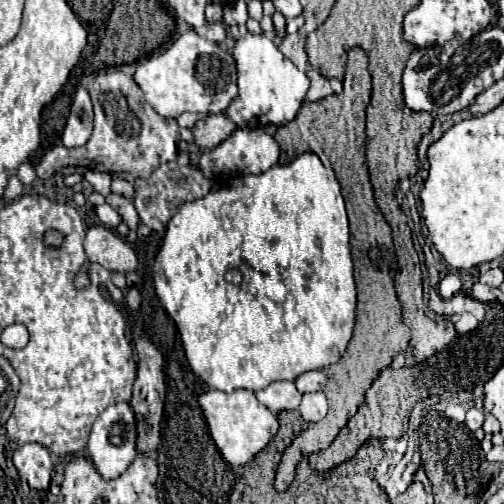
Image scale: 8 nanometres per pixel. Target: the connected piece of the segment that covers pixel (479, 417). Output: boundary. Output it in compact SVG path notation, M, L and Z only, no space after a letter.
M472 407L472 409L466 413L466 425L468 425L468 429L470 429L470 431L478 431L478 429L482 427L482 423L484 423L484 413L482 413L480 409Z

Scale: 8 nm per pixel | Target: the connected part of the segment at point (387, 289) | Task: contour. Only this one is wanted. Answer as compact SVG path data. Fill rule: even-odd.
M354 47L348 51L342 83L342 95L329 95L320 101L303 102L296 120L280 125L274 135L282 151L280 163L290 163L300 153L314 151L326 167L330 165L334 167L338 183L342 185L347 215L350 217L350 247L354 253L354 279L358 285L358 309L356 309L354 335L350 339L346 353L342 355L342 361L328 369L330 381L326 385L326 397L330 403L330 411L326 419L310 425L286 447L280 467L276 471L276 481L274 481L276 491L288 489L302 455L312 451L322 451L334 441L338 431L348 423L348 419L364 403L364 393L372 385L372 381L378 377L378 373L386 369L392 363L392 359L408 347L408 341L410 341L410 329L402 321L402 309L394 291L394 277L392 277L394 245L392 245L390 227L374 201L372 185L368 179L365 123L372 84L371 75L368 73L368 55L360 47ZM306 115L312 115L312 121Z

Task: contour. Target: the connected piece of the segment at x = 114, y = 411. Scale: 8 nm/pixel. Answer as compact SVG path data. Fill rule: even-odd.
M128 403L112 405L96 419L88 437L86 451L100 477L106 481L122 475L128 469L128 465L136 459L136 419Z

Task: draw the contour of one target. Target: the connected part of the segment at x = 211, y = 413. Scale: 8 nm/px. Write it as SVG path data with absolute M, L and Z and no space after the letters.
M236 389L234 393L208 391L198 397L198 403L202 407L214 443L232 467L246 465L258 451L262 451L270 443L270 439L278 431L278 419L248 389Z

